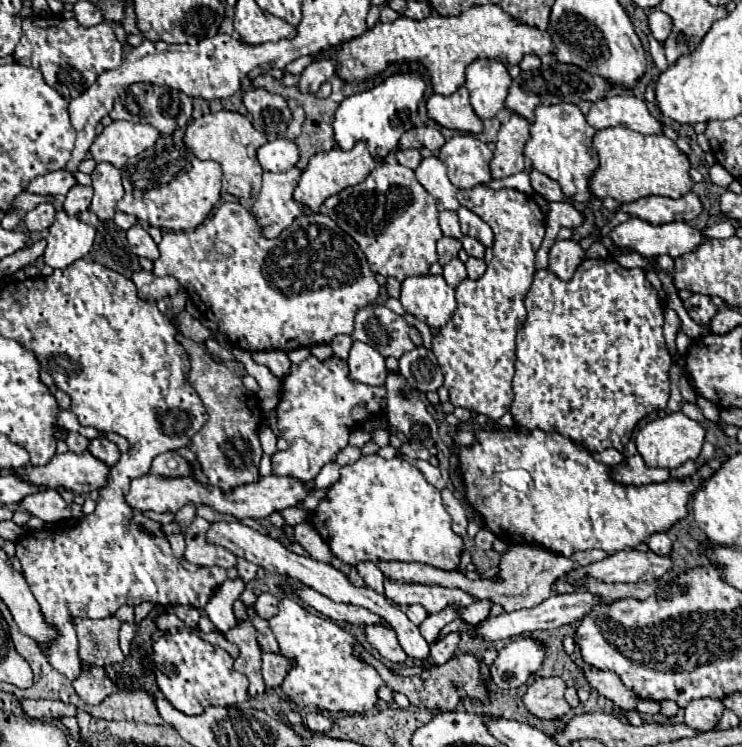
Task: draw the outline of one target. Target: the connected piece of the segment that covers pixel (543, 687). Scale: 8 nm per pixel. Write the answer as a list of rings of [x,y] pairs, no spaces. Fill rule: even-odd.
[[[541,677],[529,685],[527,693],[523,695],[525,707],[539,719],[555,719],[565,717],[571,707],[563,697],[565,683],[561,677]]]

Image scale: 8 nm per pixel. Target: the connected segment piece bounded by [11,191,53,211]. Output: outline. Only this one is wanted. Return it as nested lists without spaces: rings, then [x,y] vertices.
[[[23,191],[19,197],[15,197],[13,199],[13,209],[19,209],[19,211],[31,211],[31,209],[35,209],[35,205],[39,205],[39,203],[45,203],[45,201],[49,201],[49,203],[53,203],[53,197],[51,195],[33,195],[33,193],[27,193],[27,191]]]

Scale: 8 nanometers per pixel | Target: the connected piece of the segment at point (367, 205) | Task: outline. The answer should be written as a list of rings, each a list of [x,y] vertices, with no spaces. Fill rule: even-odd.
[[[395,159],[379,163],[363,183],[355,187],[347,187],[339,195],[329,197],[325,201],[325,207],[327,207],[327,215],[357,241],[373,273],[381,273],[383,277],[391,275],[397,281],[403,281],[405,277],[411,275],[425,275],[429,267],[437,261],[435,243],[443,233],[437,223],[439,211],[435,207],[435,201],[431,201],[431,195],[421,187],[421,183],[415,177],[415,171],[399,165]]]

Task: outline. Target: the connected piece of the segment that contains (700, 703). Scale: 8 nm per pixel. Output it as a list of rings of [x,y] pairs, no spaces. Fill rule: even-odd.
[[[711,697],[695,699],[685,707],[685,723],[691,725],[693,729],[711,731],[723,711],[725,711],[725,705],[719,699],[711,699]]]

